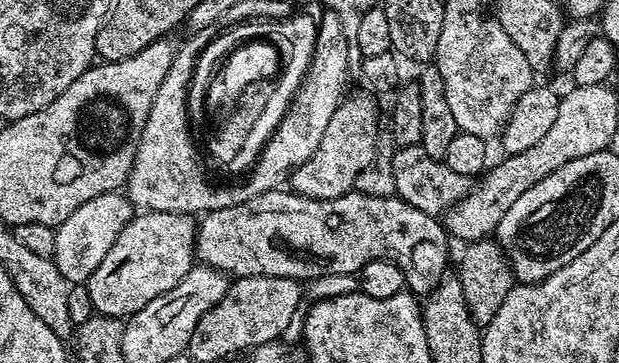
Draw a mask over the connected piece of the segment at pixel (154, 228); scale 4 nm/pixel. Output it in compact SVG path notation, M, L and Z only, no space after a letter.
M146 210L135 214L86 281L96 313L100 316L130 318L137 310L149 306L153 298L173 290L173 286L177 286L177 282L181 282L181 278L185 278L196 263L196 231L194 215Z

